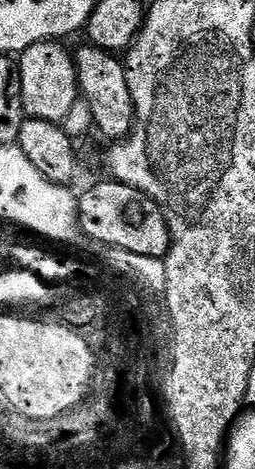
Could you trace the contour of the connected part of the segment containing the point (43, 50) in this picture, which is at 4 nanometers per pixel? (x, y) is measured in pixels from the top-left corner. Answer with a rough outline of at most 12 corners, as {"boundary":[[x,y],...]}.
{"boundary":[[60,40],[19,55],[27,117],[67,123],[81,101]]}

